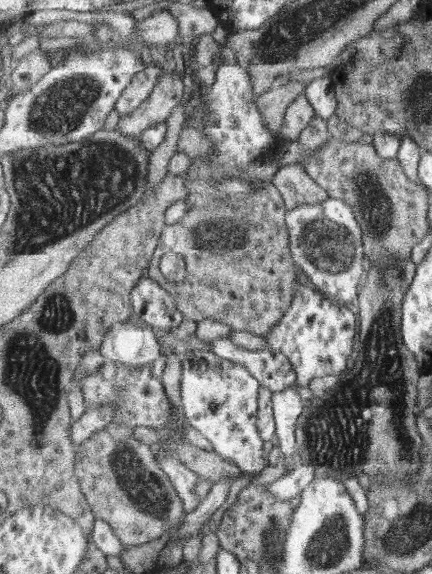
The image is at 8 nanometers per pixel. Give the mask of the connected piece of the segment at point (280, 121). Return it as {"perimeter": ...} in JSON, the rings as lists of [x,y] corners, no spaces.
{"perimeter":[[[289,82],[285,86],[274,86],[265,93],[265,97],[258,99],[259,112],[265,118],[265,126],[271,132],[279,133],[284,126],[284,118],[290,105],[304,95],[307,84]]]}

